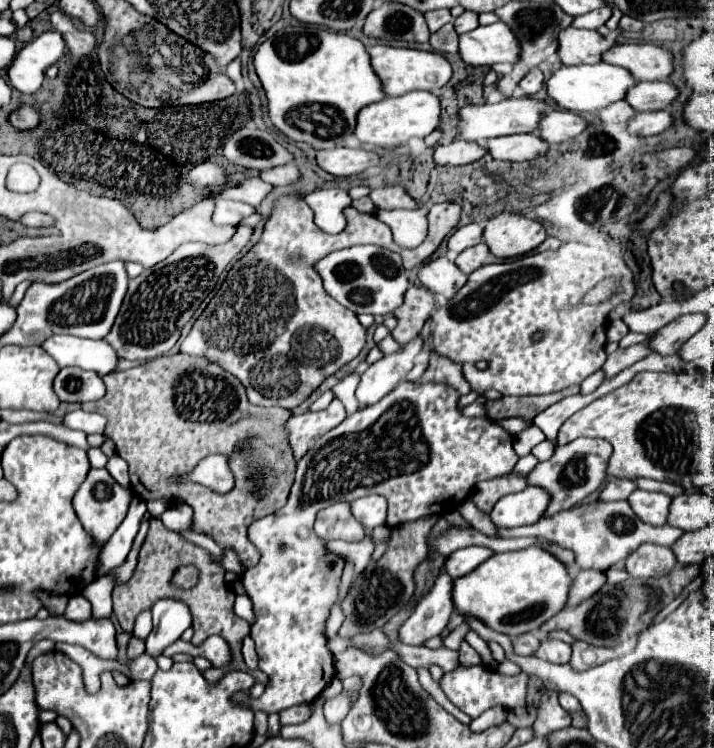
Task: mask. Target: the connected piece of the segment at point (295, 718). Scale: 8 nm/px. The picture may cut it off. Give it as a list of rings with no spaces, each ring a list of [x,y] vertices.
[[[293,705],[289,709],[283,709],[279,713],[279,717],[281,717],[281,727],[299,725],[299,723],[305,723],[311,717],[311,709],[309,709],[309,705]]]

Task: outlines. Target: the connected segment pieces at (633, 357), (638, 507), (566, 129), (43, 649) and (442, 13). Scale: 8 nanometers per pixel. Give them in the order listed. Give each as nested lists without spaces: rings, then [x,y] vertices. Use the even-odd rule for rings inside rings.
[[[649,339],[643,341],[641,345],[633,345],[629,349],[617,349],[615,353],[611,353],[603,365],[603,373],[605,373],[605,379],[611,379],[615,377],[617,373],[621,373],[625,367],[631,367],[633,363],[637,363],[639,359],[647,357],[651,353],[649,349]]]
[[[635,489],[629,495],[629,503],[633,511],[649,525],[665,525],[665,517],[669,513],[671,497],[665,493],[653,493],[653,491],[643,491]]]
[[[549,111],[541,121],[541,137],[549,143],[561,143],[581,135],[589,123],[573,111]]]
[[[39,641],[39,643],[29,651],[27,661],[33,661],[37,655],[43,655],[43,653],[47,653],[47,651],[53,651],[53,649],[55,649],[55,643],[53,643],[53,641]]]
[[[437,9],[437,11],[427,11],[425,13],[425,19],[427,19],[427,25],[429,25],[429,31],[435,33],[437,29],[441,29],[445,23],[453,21],[449,9]]]

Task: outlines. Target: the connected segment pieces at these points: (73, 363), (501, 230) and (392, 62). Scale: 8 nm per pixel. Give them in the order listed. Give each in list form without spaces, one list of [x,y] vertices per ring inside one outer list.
[[[57,335],[57,337],[49,337],[43,349],[49,351],[51,357],[61,367],[79,367],[85,371],[95,371],[99,377],[113,373],[119,365],[119,355],[107,341]]]
[[[501,211],[495,215],[483,233],[483,241],[495,257],[511,259],[521,257],[545,241],[547,233],[539,221],[529,217]]]
[[[377,44],[369,49],[369,55],[371,55],[373,69],[381,77],[383,91],[387,95],[405,95],[415,89],[425,89],[435,93],[451,79],[451,63],[443,55],[433,51]]]

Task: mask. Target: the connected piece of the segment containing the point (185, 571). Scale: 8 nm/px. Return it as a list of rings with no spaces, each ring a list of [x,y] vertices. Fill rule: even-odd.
[[[183,565],[175,571],[171,583],[177,587],[177,589],[191,589],[197,585],[197,579],[199,579],[199,571],[195,565]]]

